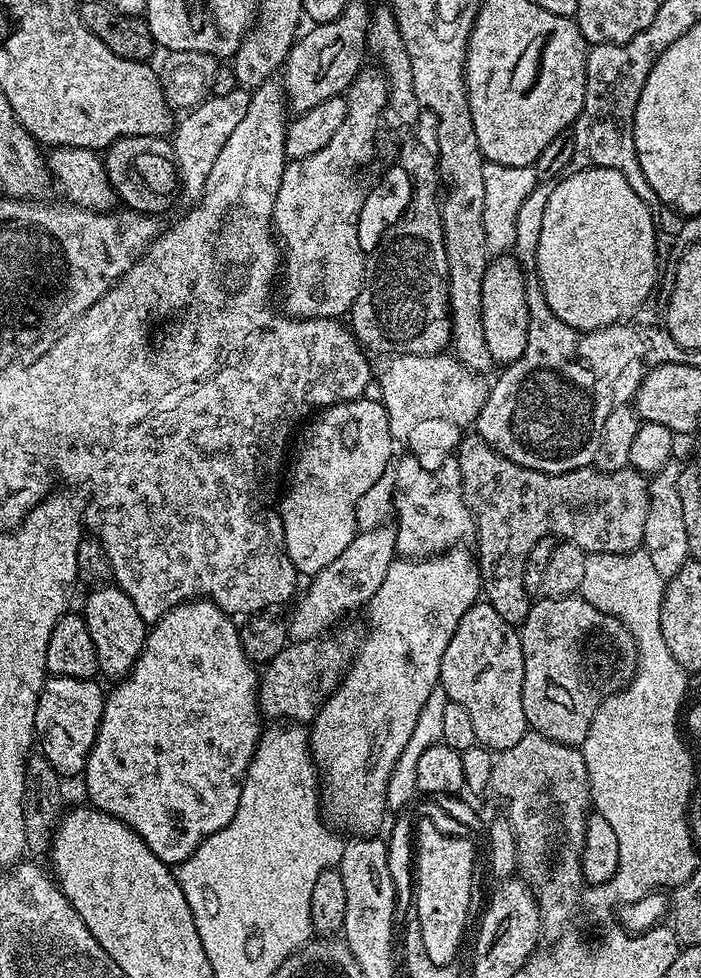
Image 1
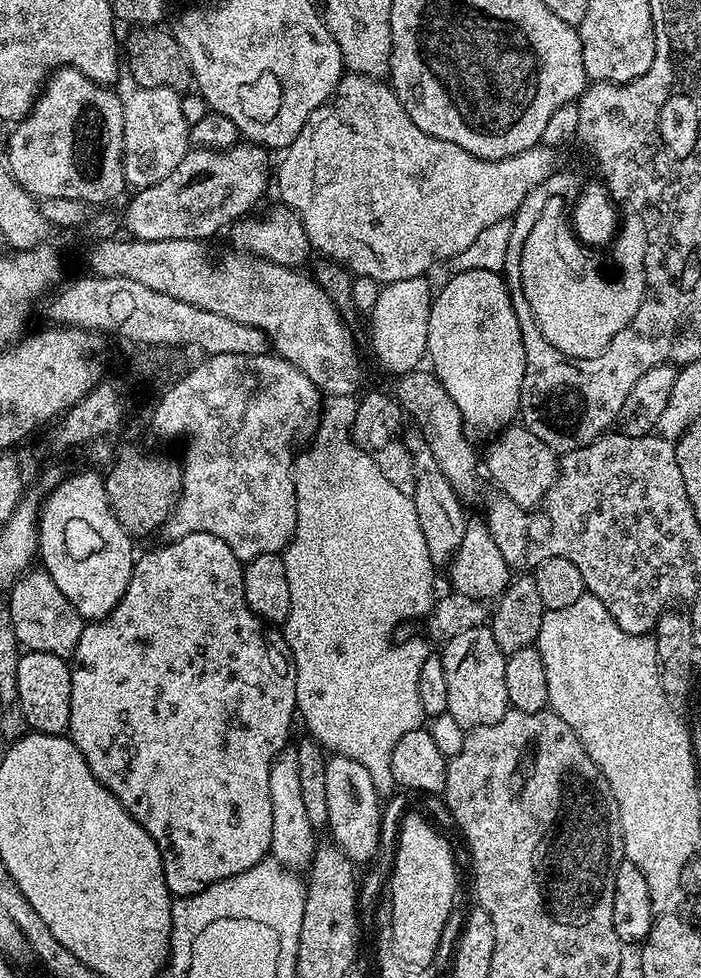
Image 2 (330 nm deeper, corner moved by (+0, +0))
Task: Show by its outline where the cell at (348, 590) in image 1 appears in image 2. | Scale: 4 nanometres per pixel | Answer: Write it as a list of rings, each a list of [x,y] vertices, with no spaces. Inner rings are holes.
[[[285,746],[270,768],[270,814],[272,815],[271,859],[289,870],[304,870],[312,863],[318,843],[317,829],[310,826],[306,801],[302,799],[302,785],[298,775],[298,754],[295,747]]]

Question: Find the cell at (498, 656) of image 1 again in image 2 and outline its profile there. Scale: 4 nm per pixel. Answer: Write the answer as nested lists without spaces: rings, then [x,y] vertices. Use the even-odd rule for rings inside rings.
[[[491,627],[465,630],[443,645],[442,666],[446,670],[448,713],[465,730],[490,726],[510,711],[506,694],[508,656],[498,648]]]

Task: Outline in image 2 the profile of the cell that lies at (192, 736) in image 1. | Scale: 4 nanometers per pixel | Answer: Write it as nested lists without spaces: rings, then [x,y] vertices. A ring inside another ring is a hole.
[[[186,534],[177,540],[164,542],[161,548],[156,548],[153,552],[146,553],[141,560],[139,557],[139,559],[133,563],[132,577],[126,586],[126,594],[122,594],[118,606],[114,606],[114,610],[110,610],[110,614],[106,618],[85,623],[84,629],[82,630],[82,638],[78,638],[78,646],[74,653],[74,663],[71,665],[72,689],[70,690],[70,722],[68,723],[67,735],[78,746],[82,758],[86,758],[86,762],[90,766],[94,778],[98,778],[98,782],[102,782],[102,786],[106,786],[106,790],[110,790],[110,794],[114,794],[114,798],[118,798],[120,805],[135,818],[138,822],[138,826],[142,826],[142,830],[146,830],[146,834],[150,834],[150,838],[154,838],[154,842],[158,846],[158,854],[162,858],[166,886],[168,887],[169,893],[176,898],[193,896],[195,892],[206,890],[214,882],[225,880],[226,878],[237,876],[246,870],[250,870],[250,866],[254,866],[259,860],[265,859],[265,857],[269,855],[272,846],[270,768],[272,763],[275,762],[277,754],[289,743],[288,731],[292,728],[292,716],[294,720],[294,717],[297,715],[296,667],[292,665],[292,652],[288,649],[288,643],[285,642],[283,635],[281,635],[279,631],[266,626],[264,621],[259,620],[257,616],[253,614],[250,610],[250,606],[246,606],[246,598],[242,590],[243,581],[244,569],[242,567],[242,561],[234,554],[234,550],[230,550],[230,546],[226,546],[226,542],[222,542],[222,538],[214,538],[214,534]]]

